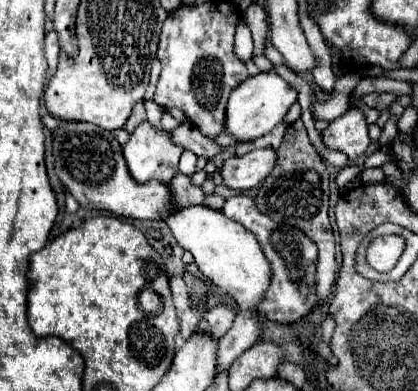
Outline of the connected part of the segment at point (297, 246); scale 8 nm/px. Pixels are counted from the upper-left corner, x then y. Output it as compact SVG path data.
M238 193L230 197L222 209L222 213L238 223L242 223L248 231L252 231L270 265L272 265L272 285L266 291L266 297L258 305L260 315L264 315L270 321L280 321L280 323L298 323L304 321L312 309L316 307L316 289L314 289L314 271L316 271L316 257L318 257L318 247L314 241L310 241L302 231L290 229L290 231L276 231L280 225L272 221L268 215L264 215L254 199L250 195Z

